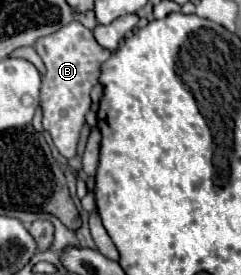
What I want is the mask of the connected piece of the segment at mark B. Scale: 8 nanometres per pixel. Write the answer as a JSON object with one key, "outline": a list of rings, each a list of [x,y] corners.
{"outline":[[[77,21],[61,27],[59,31],[41,37],[35,43],[47,73],[41,85],[41,105],[43,105],[43,129],[51,133],[55,147],[65,159],[75,157],[75,147],[79,141],[79,131],[85,123],[85,113],[91,107],[89,91],[97,85],[99,67],[109,59],[109,51],[99,47],[93,33]]]}

